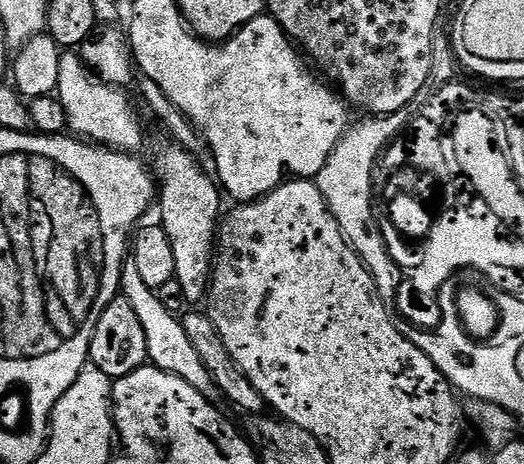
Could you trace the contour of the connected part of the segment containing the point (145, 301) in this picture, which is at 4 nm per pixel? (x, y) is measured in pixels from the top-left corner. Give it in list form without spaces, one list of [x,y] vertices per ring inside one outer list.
[[[132,255],[127,256],[122,263],[121,283],[119,285],[121,296],[128,299],[132,309],[139,316],[140,325],[144,328],[145,343],[148,346],[146,352],[147,360],[164,370],[165,373],[174,374],[178,378],[184,379],[190,386],[196,388],[201,394],[204,394],[208,400],[215,402],[219,398],[218,388],[214,383],[210,373],[200,362],[200,357],[196,349],[189,342],[188,335],[184,332],[181,320],[172,314],[162,305],[157,292],[150,289],[137,270],[136,261]]]

